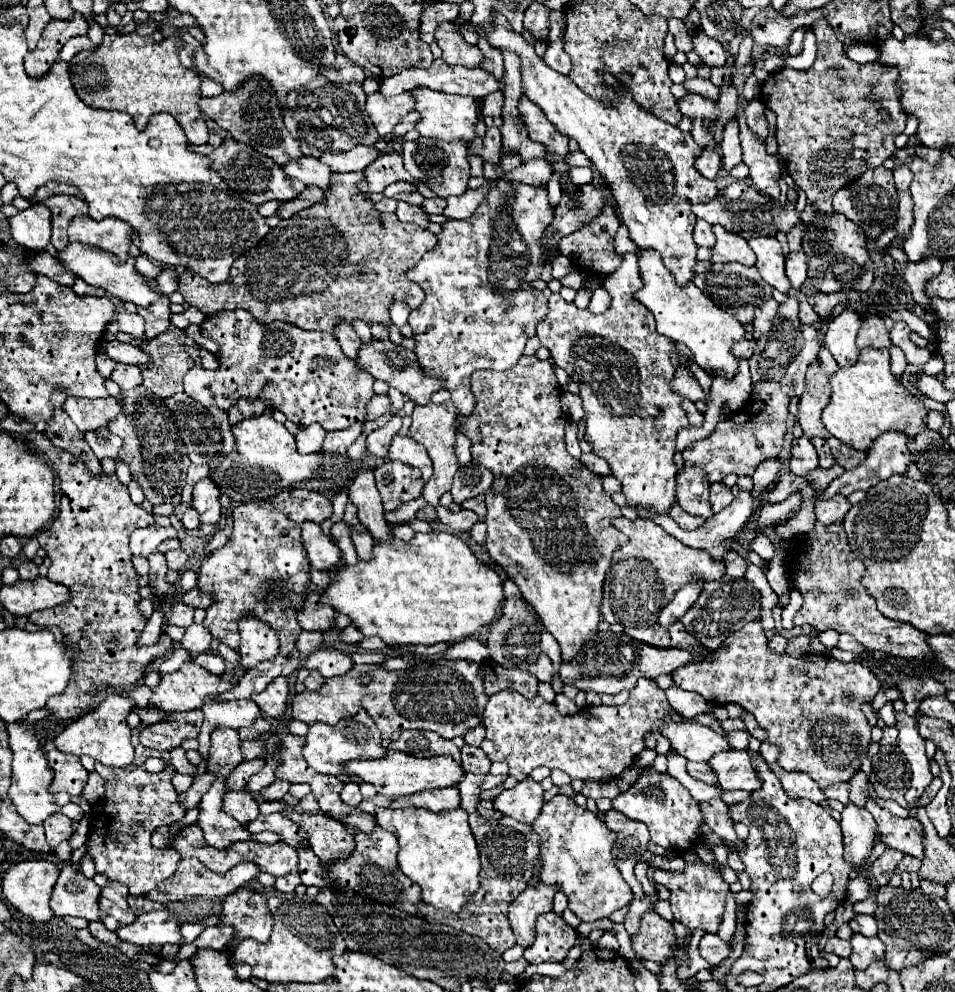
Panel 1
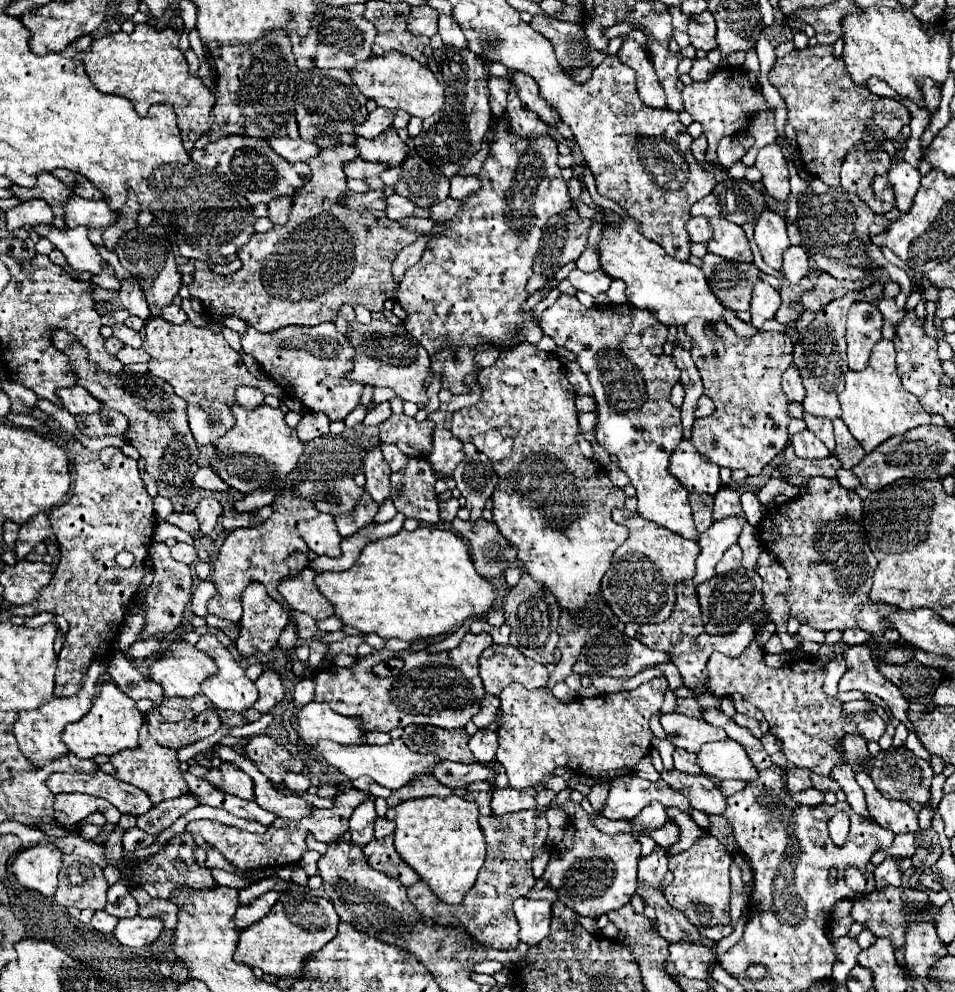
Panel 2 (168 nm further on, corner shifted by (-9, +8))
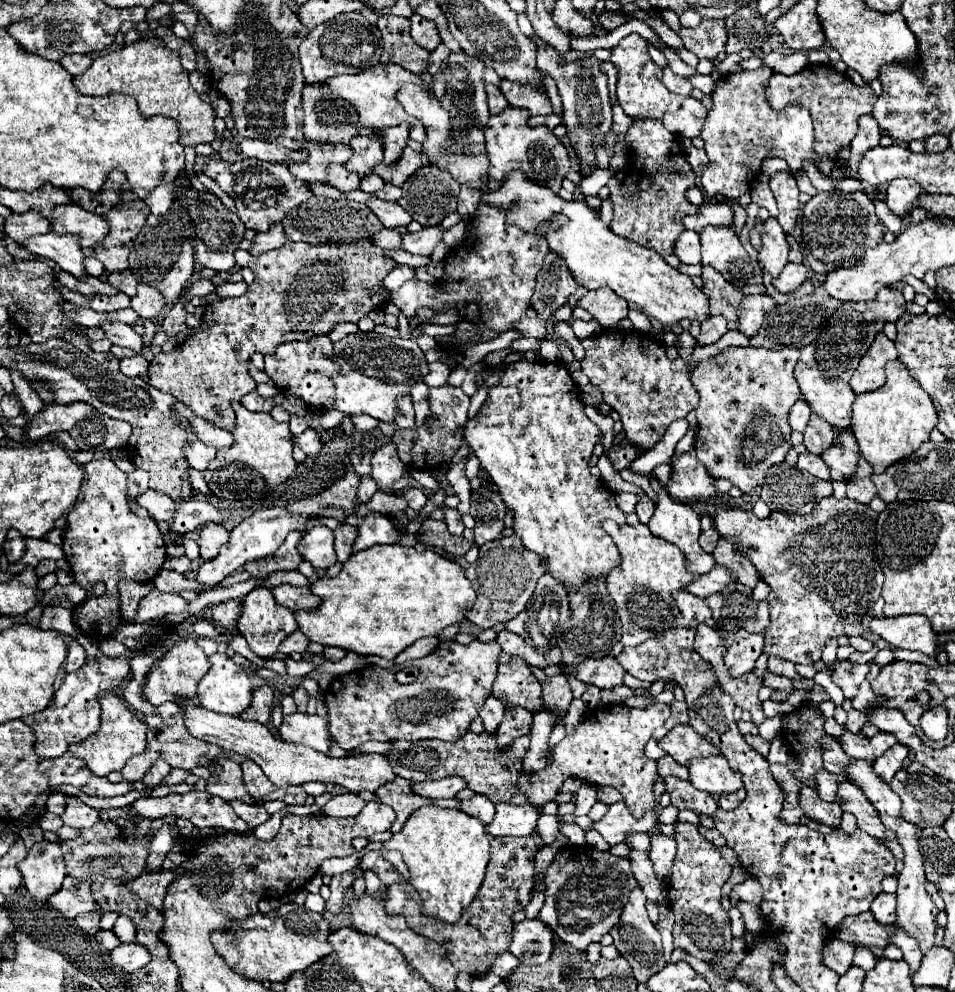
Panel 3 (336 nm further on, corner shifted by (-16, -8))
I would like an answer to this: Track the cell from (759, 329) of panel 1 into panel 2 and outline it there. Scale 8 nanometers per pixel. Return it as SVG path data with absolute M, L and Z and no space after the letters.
M757 282L751 294L751 324L755 328L761 328L765 320L771 320L775 316L779 306L781 306L779 292L767 282Z

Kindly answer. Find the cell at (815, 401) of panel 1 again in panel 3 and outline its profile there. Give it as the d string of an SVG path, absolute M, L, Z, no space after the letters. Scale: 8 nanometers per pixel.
M888 286L878 292L872 302L846 302L838 308L824 326L824 332L812 342L800 348L800 360L794 370L800 392L810 404L812 412L824 418L836 428L848 428L852 420L852 402L854 392L850 388L850 376L860 362L860 356L868 350L868 344L874 340L876 332L882 332L886 322L896 322L906 312L906 300L902 298L900 288Z

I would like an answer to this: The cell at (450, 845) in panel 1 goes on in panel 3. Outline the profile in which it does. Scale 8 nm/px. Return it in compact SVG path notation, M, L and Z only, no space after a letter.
M424 806L412 812L404 828L382 846L402 852L410 870L410 884L418 890L424 902L422 912L442 922L456 922L464 908L468 908L474 900L486 876L490 836L484 822L462 810Z

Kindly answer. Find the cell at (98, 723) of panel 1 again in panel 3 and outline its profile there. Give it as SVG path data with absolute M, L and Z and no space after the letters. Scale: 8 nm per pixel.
M104 692L104 696L100 696L100 704L102 704L102 720L100 720L102 728L100 728L100 732L96 732L96 736L90 736L84 742L72 744L68 750L76 758L84 760L86 766L96 776L108 776L114 770L122 770L132 756L144 752L148 726L128 708L128 704L116 692Z

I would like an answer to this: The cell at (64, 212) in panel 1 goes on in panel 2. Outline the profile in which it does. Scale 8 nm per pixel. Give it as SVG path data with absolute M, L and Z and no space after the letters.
M45 172L41 176L37 176L37 182L33 188L21 188L11 184L9 186L13 196L19 200L29 200L29 198L43 198L51 210L53 210L53 224L57 228L65 228L65 220L63 220L63 204L67 198L73 196L73 192L61 182L57 180L53 174Z

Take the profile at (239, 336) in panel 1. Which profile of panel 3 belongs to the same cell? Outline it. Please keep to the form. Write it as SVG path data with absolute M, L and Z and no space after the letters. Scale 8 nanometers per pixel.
M322 336L316 340L308 340L308 342L282 344L272 356L264 356L264 362L266 362L264 372L284 394L292 394L300 398L306 406L322 414L336 408L332 376L340 374L340 366L334 362L332 342L328 338Z

